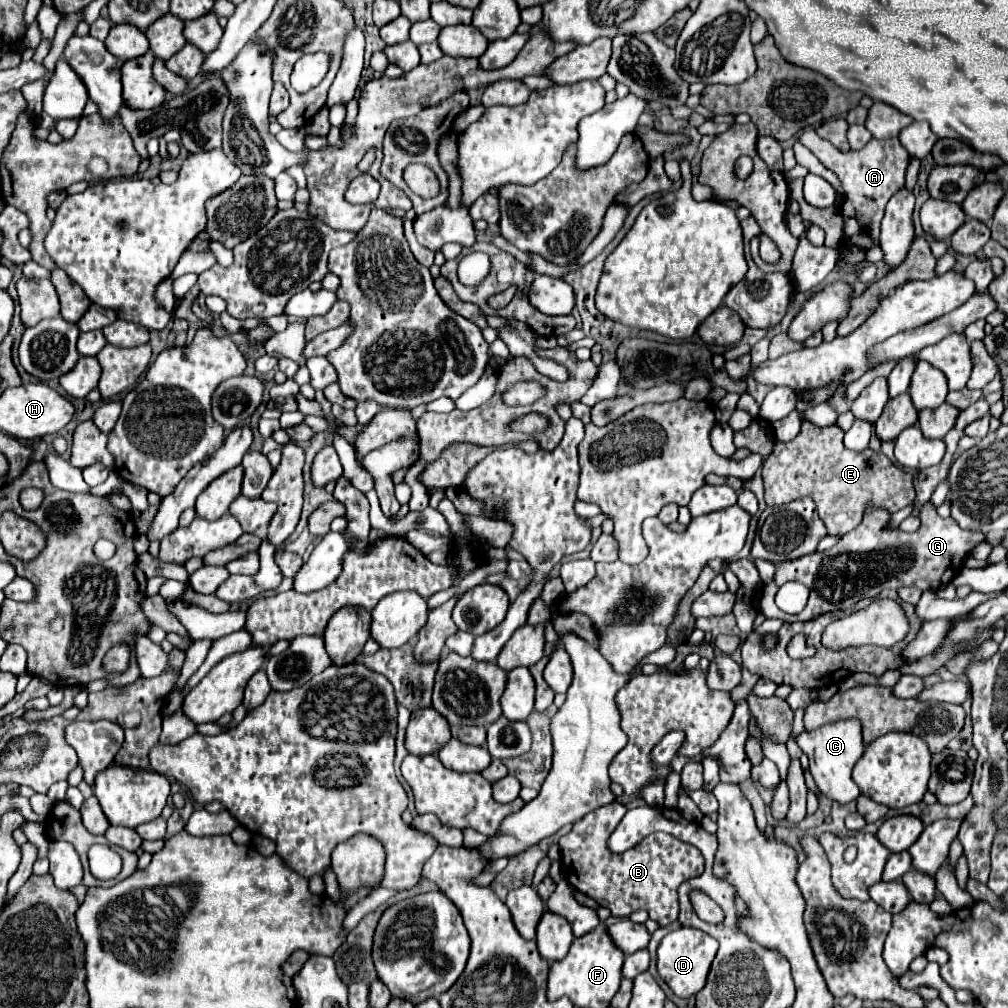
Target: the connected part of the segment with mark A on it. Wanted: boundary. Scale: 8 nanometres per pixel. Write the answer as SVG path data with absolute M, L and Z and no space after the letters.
M812 128L804 130L798 140L828 170L832 170L844 186L844 200L840 206L840 212L844 216L844 246L858 246L862 250L870 250L872 246L878 246L878 234L886 204L894 192L904 188L904 174L910 162L908 150L900 144L898 138L888 138L888 140L872 138L862 150L840 152L828 140L820 138Z

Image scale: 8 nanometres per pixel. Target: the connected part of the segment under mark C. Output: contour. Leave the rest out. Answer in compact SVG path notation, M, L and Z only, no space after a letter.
M846 718L832 724L824 724L810 732L802 732L796 738L796 742L804 750L804 754L810 758L810 774L814 776L814 782L818 784L824 796L840 804L848 804L860 796L860 788L852 780L852 768L864 752L862 724L858 722L858 718Z

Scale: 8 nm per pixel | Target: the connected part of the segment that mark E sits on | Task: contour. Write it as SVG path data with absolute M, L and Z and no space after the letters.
M802 420L800 434L794 440L776 442L774 452L762 466L766 504L780 506L800 496L810 496L818 506L818 516L828 536L842 536L860 524L866 502L898 512L916 500L910 472L894 466L884 454L870 448L852 452L842 444L842 438L844 432L836 424L820 428Z

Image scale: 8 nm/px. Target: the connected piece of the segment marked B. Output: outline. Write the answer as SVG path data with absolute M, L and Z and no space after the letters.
M612 802L580 818L558 842L562 850L562 876L572 888L608 908L612 916L626 918L636 910L646 910L660 926L668 926L678 918L678 886L704 872L704 858L696 846L684 844L666 832L654 832L622 854L610 852L606 842L624 814L626 806Z

